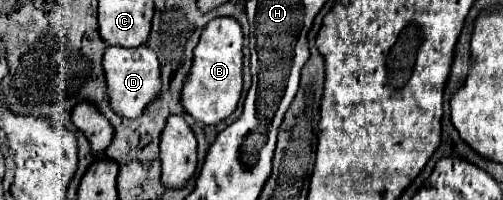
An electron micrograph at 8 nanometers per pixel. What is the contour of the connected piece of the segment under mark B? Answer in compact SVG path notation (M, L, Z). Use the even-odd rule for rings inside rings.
M234 17L212 19L194 49L194 69L182 89L184 109L200 123L214 125L234 113L242 93L242 27Z

